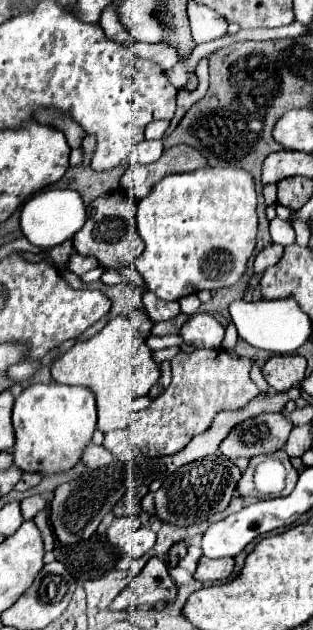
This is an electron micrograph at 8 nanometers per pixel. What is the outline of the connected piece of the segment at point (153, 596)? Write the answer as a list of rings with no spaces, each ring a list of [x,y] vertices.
[[[152,557],[146,563],[146,567],[132,579],[132,583],[118,593],[110,609],[122,611],[122,609],[128,609],[130,605],[156,607],[156,603],[168,601],[174,597],[176,597],[176,585],[168,575],[166,561],[160,557]]]

